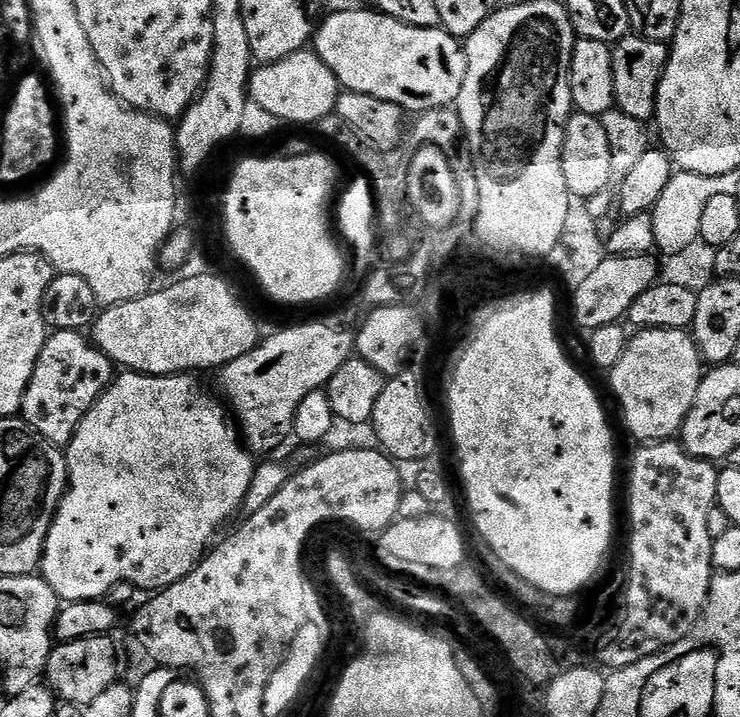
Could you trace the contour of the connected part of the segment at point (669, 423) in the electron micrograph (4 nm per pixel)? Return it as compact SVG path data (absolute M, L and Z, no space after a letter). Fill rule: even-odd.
M646 328L631 337L618 362L610 369L612 392L620 403L624 424L636 442L655 442L673 439L684 427L684 419L696 404L700 381L706 371L700 358L696 341L685 330L666 330L665 328Z

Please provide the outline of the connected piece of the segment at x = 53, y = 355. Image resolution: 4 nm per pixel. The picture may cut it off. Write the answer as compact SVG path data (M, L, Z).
M53 331L44 341L34 374L24 395L22 419L29 429L51 444L66 446L74 438L82 418L112 384L114 365L83 331Z

